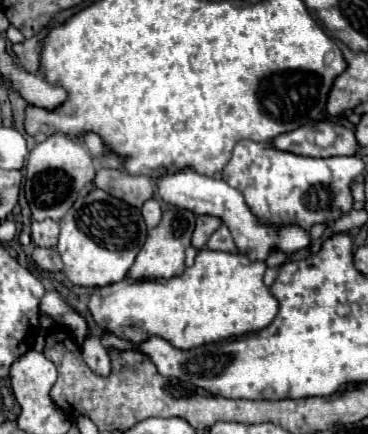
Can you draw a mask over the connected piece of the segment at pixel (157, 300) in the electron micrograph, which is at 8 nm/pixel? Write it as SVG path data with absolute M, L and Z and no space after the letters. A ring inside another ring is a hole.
M199 250L195 264L181 276L161 280L131 280L95 288L87 308L107 332L131 342L143 342L151 336L161 336L175 348L187 350L201 344L219 342L231 336L241 336L265 328L277 314L279 304L263 284L265 262L251 262L247 256ZM125 322L137 322L137 328L123 328Z

